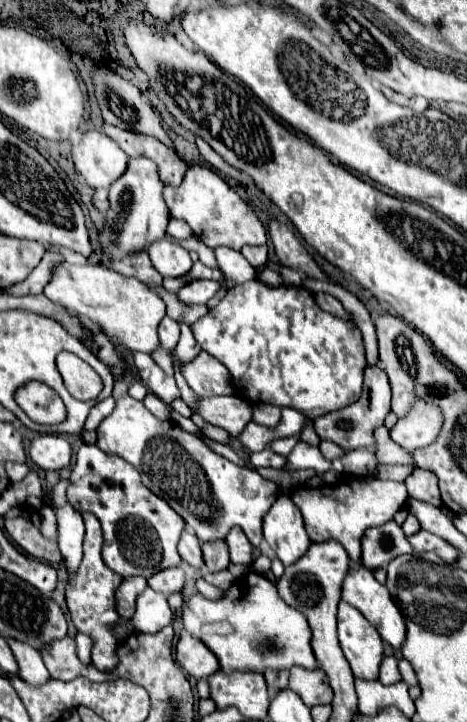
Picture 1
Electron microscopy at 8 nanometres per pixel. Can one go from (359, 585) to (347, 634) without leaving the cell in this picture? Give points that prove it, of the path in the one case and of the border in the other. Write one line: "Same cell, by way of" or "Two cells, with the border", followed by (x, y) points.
Two cells, with the border (342, 600), (347, 601), (350, 605), (360, 610), (360, 613), (376, 627), (376, 631), (380, 634), (383, 642)

